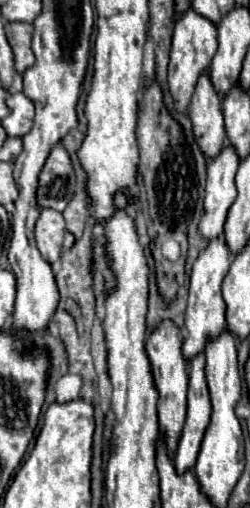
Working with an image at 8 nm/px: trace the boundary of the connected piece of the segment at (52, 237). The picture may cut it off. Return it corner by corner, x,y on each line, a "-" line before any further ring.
52,208
42,210
36,222
36,244
46,262
52,264
60,258
64,234
66,234
66,220
62,212
54,212

